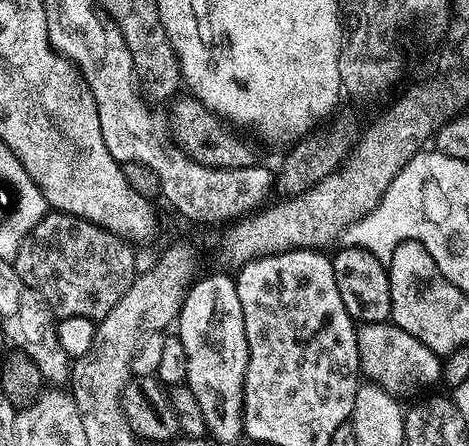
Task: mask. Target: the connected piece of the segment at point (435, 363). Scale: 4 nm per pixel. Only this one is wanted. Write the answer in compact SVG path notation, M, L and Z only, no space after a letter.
M392 321L384 323L366 323L358 330L359 361L362 376L370 384L381 386L387 393L404 397L428 392L434 382L440 380L442 360L427 345L423 345L411 333L399 329Z

